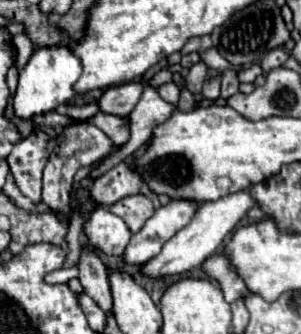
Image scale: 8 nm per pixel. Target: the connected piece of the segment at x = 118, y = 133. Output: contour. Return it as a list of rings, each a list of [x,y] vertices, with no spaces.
[[[98,112],[94,118],[89,119],[89,122],[98,126],[100,130],[104,130],[116,146],[124,146],[130,138],[130,128],[128,128],[128,118],[126,116]]]

